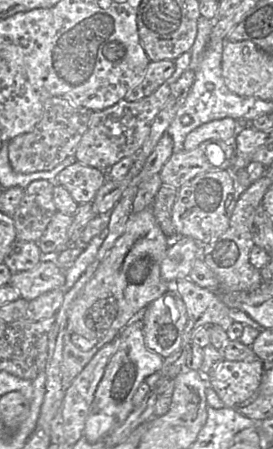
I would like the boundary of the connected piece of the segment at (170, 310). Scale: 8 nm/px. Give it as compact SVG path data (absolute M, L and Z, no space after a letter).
M169 288L142 311L142 322L146 347L166 358L181 345L187 323L186 306L179 294Z

